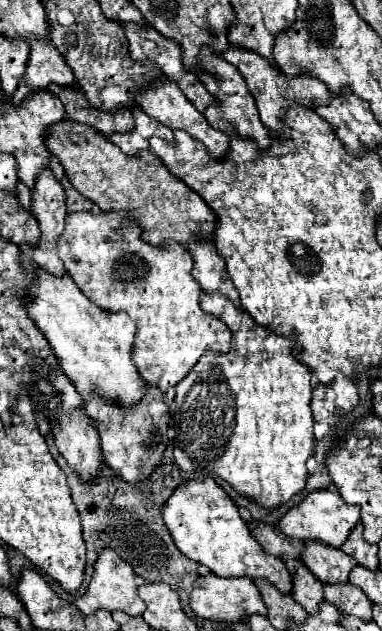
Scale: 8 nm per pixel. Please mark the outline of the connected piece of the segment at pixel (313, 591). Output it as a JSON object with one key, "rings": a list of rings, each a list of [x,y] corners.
{"rings":[[[285,560],[285,564],[293,576],[291,596],[305,608],[307,614],[317,614],[323,600],[323,584],[307,570],[307,566],[297,564],[297,560]]]}

